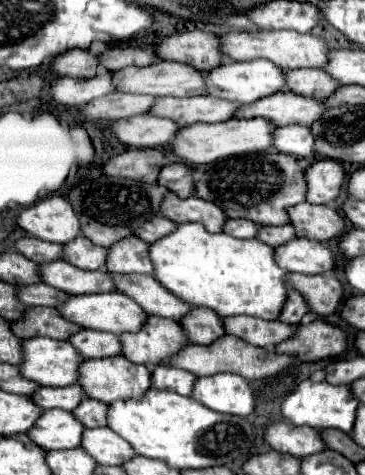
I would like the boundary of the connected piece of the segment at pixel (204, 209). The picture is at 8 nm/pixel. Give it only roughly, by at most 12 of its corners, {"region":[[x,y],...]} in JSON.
{"region":[[165,194],[159,212],[177,224],[221,232],[221,208],[197,196]]}

